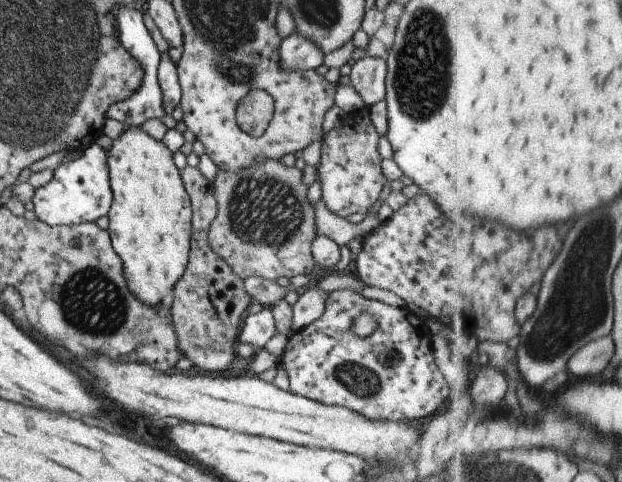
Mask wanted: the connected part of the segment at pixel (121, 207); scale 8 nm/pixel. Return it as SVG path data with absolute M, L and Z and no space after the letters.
M140 126L126 127L117 139L112 140L111 147L106 150L107 168L110 176L110 187L112 190L112 205L108 212L109 228L108 233L112 242L113 250L123 260L125 266L125 278L127 278L128 287L132 293L145 304L156 307L157 303L161 303L165 294L174 288L174 284L181 278L188 265L188 256L191 248L191 233L192 233L192 204L187 194L186 188L179 169L173 161L173 153L167 146L160 140L153 138L147 134Z

